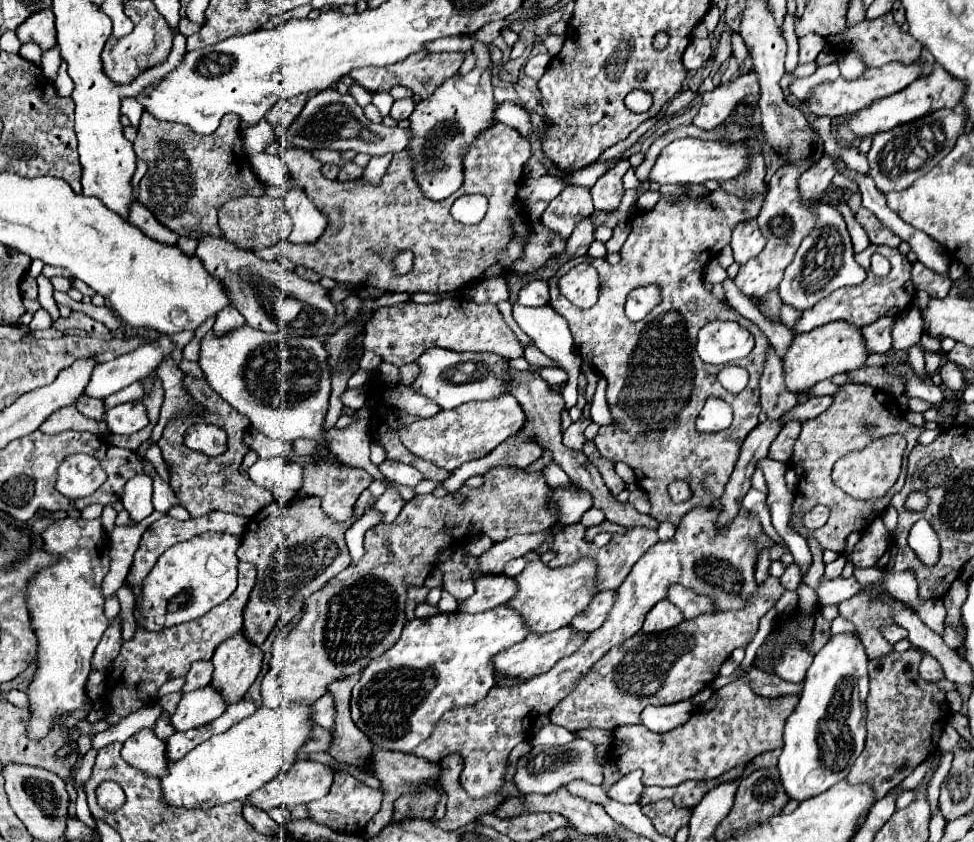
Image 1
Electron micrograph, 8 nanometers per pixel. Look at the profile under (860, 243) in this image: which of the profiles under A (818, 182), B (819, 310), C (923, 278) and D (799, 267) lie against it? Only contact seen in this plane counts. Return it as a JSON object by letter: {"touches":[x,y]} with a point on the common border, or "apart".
{"A":"apart","B":{"touches":[863,249]},"C":"apart","D":{"touches":[846,228]}}

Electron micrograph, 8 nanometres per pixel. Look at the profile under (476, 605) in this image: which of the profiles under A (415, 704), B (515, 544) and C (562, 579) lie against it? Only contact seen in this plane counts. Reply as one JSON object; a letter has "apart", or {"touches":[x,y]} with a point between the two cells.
{"A":{"touches":[482,611]},"B":{"touches":[488,574]},"C":{"touches":[518,592]}}

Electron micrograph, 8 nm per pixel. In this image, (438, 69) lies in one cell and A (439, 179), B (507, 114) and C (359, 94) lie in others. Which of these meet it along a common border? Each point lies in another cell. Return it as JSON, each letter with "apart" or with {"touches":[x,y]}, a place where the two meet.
{"A":{"touches":[435,91]},"B":"apart","C":{"touches":[364,87]}}

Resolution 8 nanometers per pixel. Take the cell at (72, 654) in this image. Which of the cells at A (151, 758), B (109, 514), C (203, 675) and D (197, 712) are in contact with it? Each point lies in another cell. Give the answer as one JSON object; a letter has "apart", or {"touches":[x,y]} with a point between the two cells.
{"A":"apart","B":{"touches":[103,528]},"C":"apart","D":"apart"}

